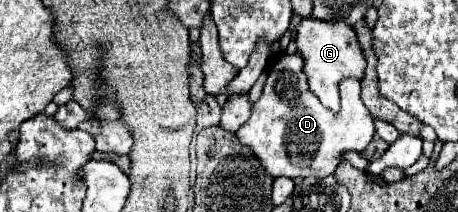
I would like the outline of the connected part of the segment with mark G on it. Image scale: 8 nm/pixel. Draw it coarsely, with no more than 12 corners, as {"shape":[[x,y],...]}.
{"shape":[[303,18],[309,90],[339,112],[339,84],[367,66],[345,22]]}

